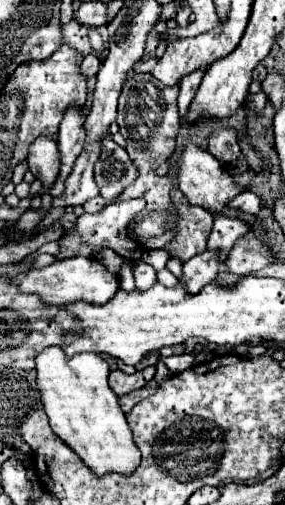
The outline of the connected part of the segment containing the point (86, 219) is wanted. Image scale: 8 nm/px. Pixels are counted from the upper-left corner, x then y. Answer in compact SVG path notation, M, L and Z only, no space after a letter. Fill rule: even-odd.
M142 197L138 199L128 199L128 201L120 201L120 203L110 203L106 207L102 207L98 213L84 213L78 217L76 221L76 229L68 235L64 235L60 239L60 245L62 245L62 251L60 251L60 259L66 259L66 257L74 257L74 255L88 255L90 251L98 251L100 247L110 247L112 251L116 251L118 255L122 255L126 261L138 261L140 255L142 255L142 247L128 235L126 227L128 223L146 207L146 201Z

